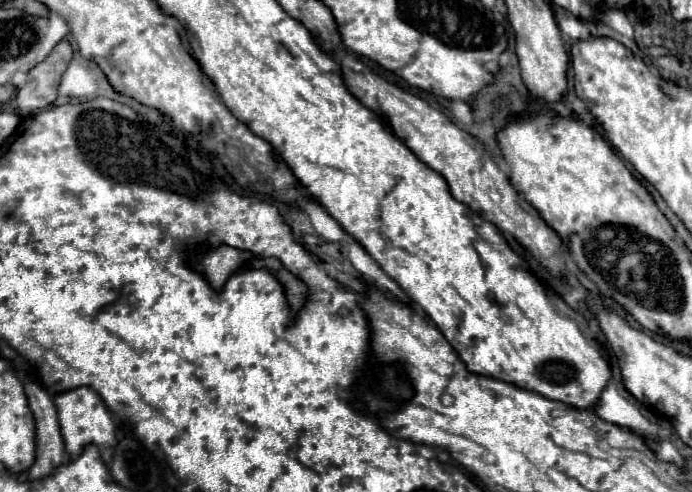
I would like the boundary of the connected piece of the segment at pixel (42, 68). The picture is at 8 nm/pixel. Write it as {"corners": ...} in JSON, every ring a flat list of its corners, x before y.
{"corners":[[67,39,59,41,53,51,29,71,27,85,17,89,17,105,21,109,21,117,27,117,35,111,49,107,57,99,57,87,63,71,67,69,73,57,71,43]]}

